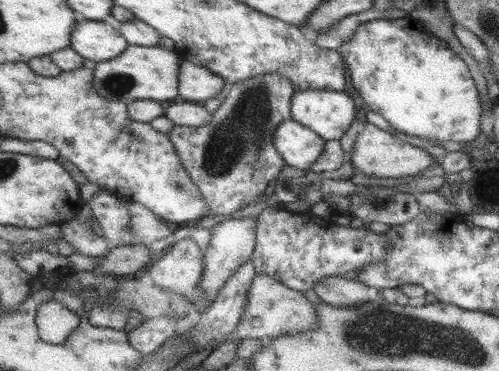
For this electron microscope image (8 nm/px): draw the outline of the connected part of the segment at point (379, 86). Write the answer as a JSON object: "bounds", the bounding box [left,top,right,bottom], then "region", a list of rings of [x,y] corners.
{"bounds":[339,16,483,143],"region":[[[406,16],[398,19],[377,19],[361,23],[348,42],[345,41],[344,44],[340,46],[339,51],[343,54],[345,65],[348,65],[351,71],[351,82],[353,82],[355,90],[357,90],[363,98],[365,108],[381,114],[383,118],[385,118],[393,128],[397,128],[399,132],[405,132],[405,134],[411,134],[411,136],[419,136],[419,138],[427,138],[427,140],[433,139],[433,141],[467,143],[473,142],[481,133],[480,120],[483,105],[480,99],[480,92],[476,87],[475,79],[471,74],[468,64],[456,52],[453,52],[449,47],[447,48],[438,36],[429,34],[421,21]]]}

